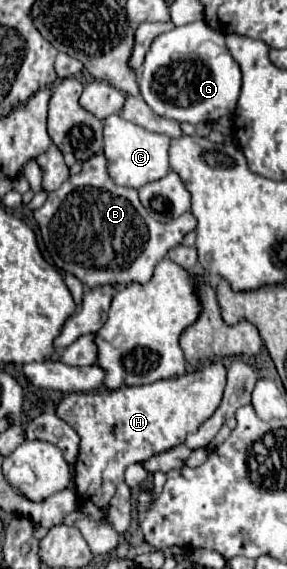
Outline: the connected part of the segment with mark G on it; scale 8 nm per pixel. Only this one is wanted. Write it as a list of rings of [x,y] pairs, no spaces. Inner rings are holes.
[[[201,20],[177,26],[171,32],[165,32],[155,38],[145,56],[139,86],[143,100],[155,114],[163,118],[189,124],[215,122],[221,116],[235,112],[241,90],[241,70],[225,46],[223,34],[209,28]],[[207,42],[219,46],[221,52],[211,54],[211,58],[201,58],[199,48]]]

